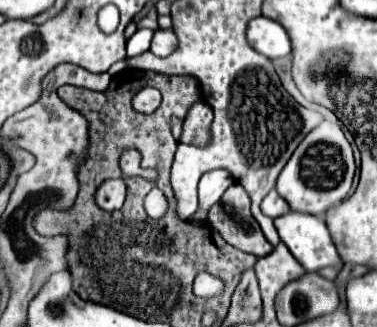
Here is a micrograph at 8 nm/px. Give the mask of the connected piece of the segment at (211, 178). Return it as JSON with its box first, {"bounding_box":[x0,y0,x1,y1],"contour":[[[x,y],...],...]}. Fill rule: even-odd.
{"bounding_box":[190,169,234,223],"contour":[[[214,169],[202,175],[200,185],[198,185],[198,193],[200,193],[200,211],[190,217],[190,221],[194,223],[204,223],[206,221],[206,213],[212,207],[212,203],[216,203],[222,193],[228,189],[228,185],[232,185],[234,179],[226,169]]]}

